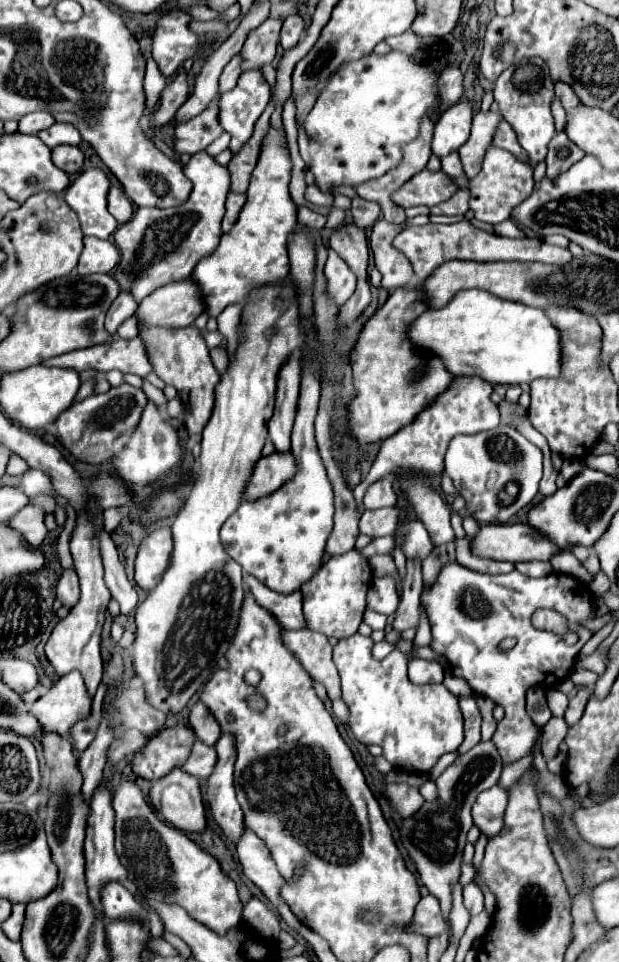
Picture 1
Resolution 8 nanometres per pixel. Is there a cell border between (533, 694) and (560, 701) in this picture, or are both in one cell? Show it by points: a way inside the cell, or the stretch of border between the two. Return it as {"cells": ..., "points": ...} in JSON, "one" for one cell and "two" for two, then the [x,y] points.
{"cells":"two","points":[[545,695],[547,699],[547,705],[553,717]]}

